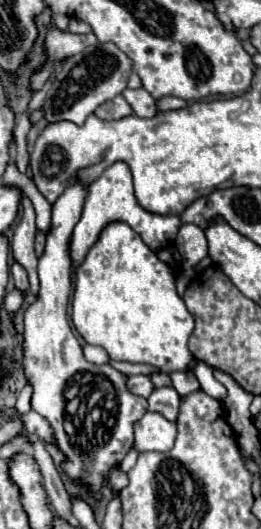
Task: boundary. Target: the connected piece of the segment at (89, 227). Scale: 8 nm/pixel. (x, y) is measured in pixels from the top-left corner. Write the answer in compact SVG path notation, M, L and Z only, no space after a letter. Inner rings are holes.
M120 161L114 163L112 167L108 167L104 171L104 175L100 175L100 179L96 179L90 185L90 193L86 197L84 203L84 211L82 217L78 221L78 225L74 227L72 233L72 241L70 241L70 255L72 255L72 267L78 267L82 263L82 259L86 257L88 249L96 243L100 231L104 229L104 225L112 223L112 221L126 221L140 237L142 241L152 249L152 251L160 251L164 247L170 247L178 235L180 229L180 219L176 215L156 215L146 211L144 207L140 207L140 203L136 201L134 195L134 185L132 185L132 171L128 167L128 163Z

